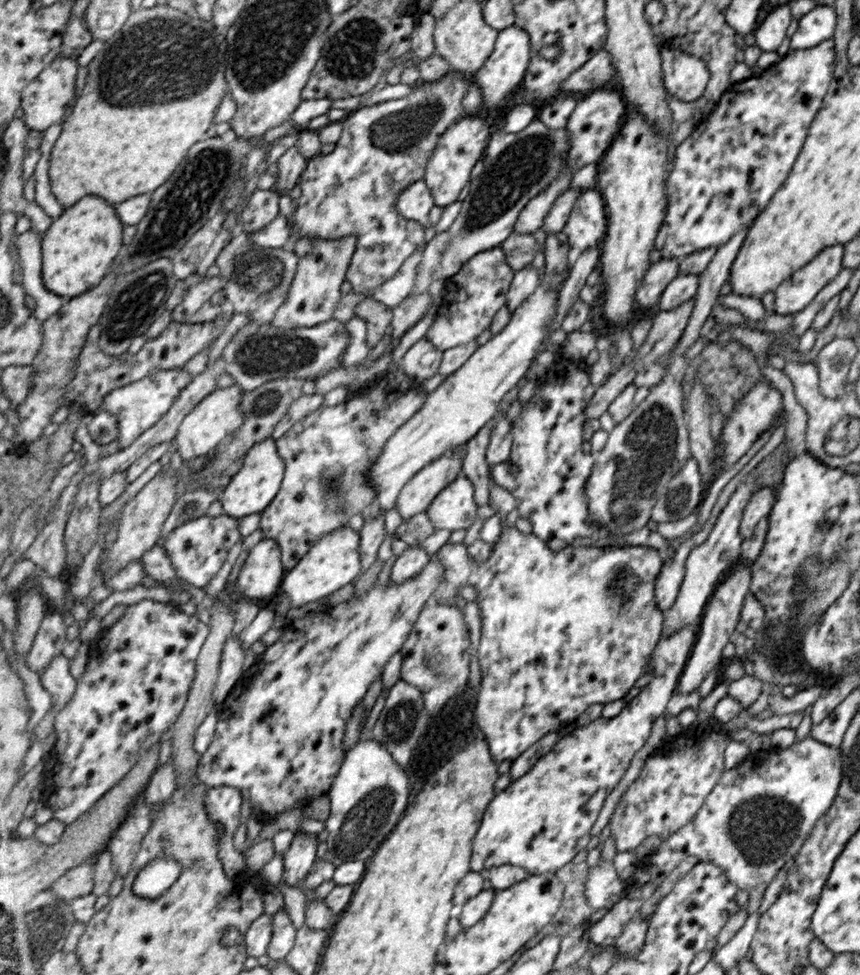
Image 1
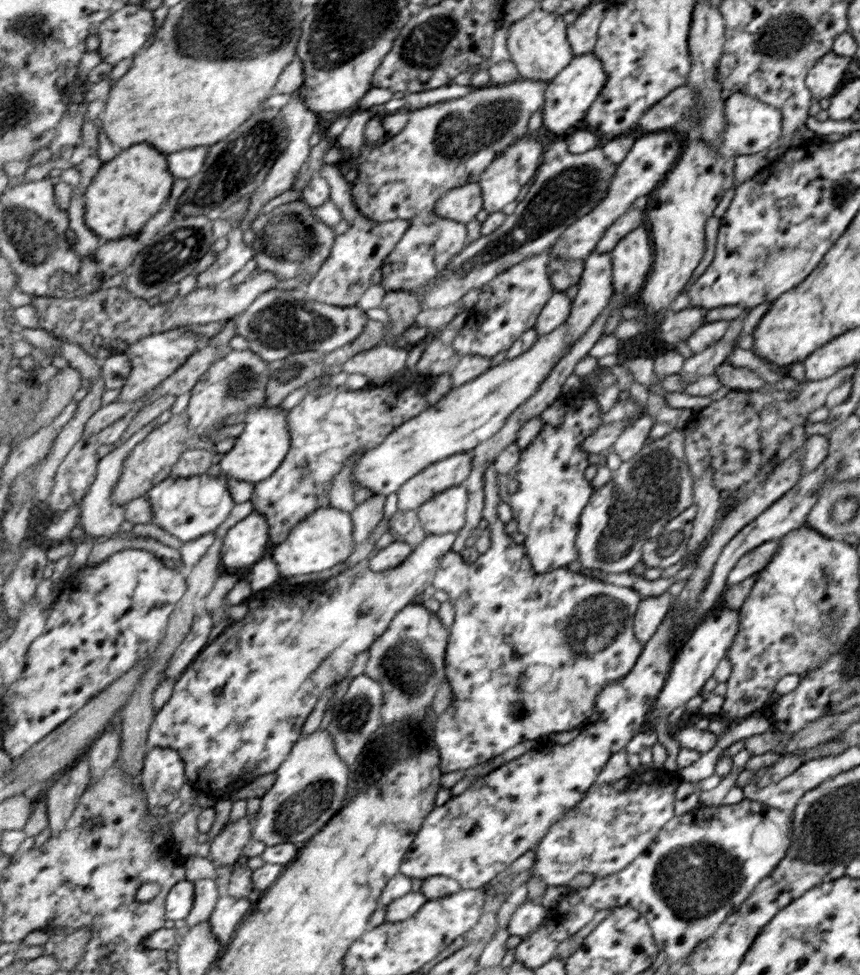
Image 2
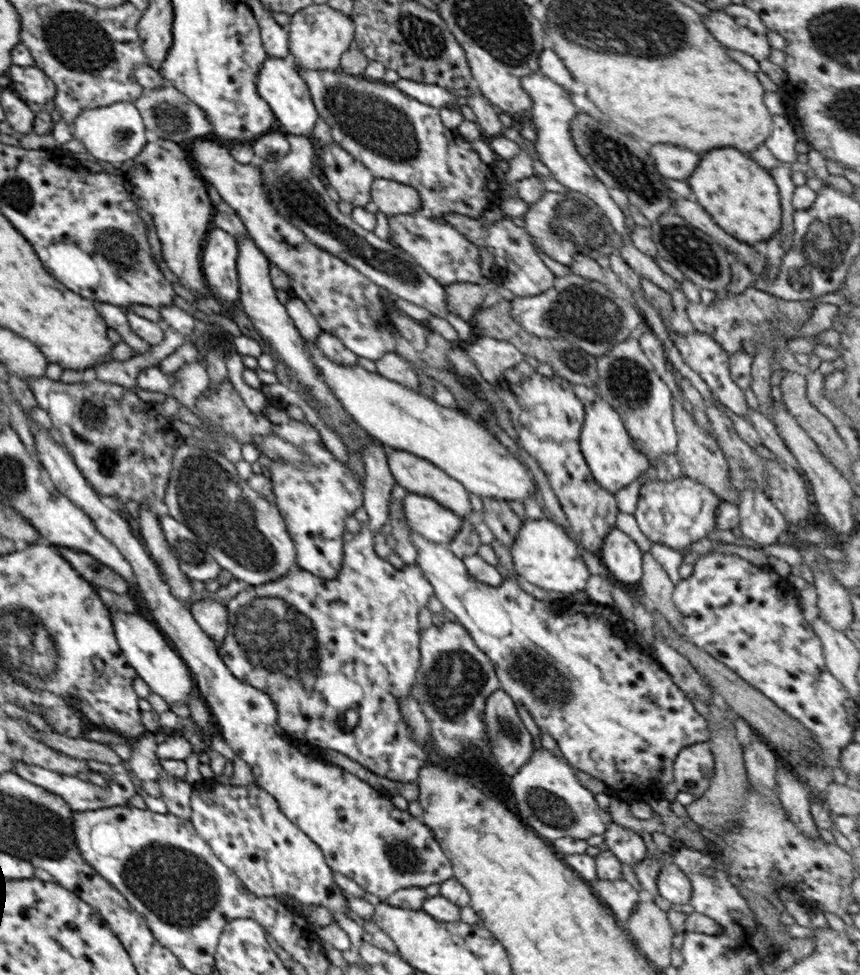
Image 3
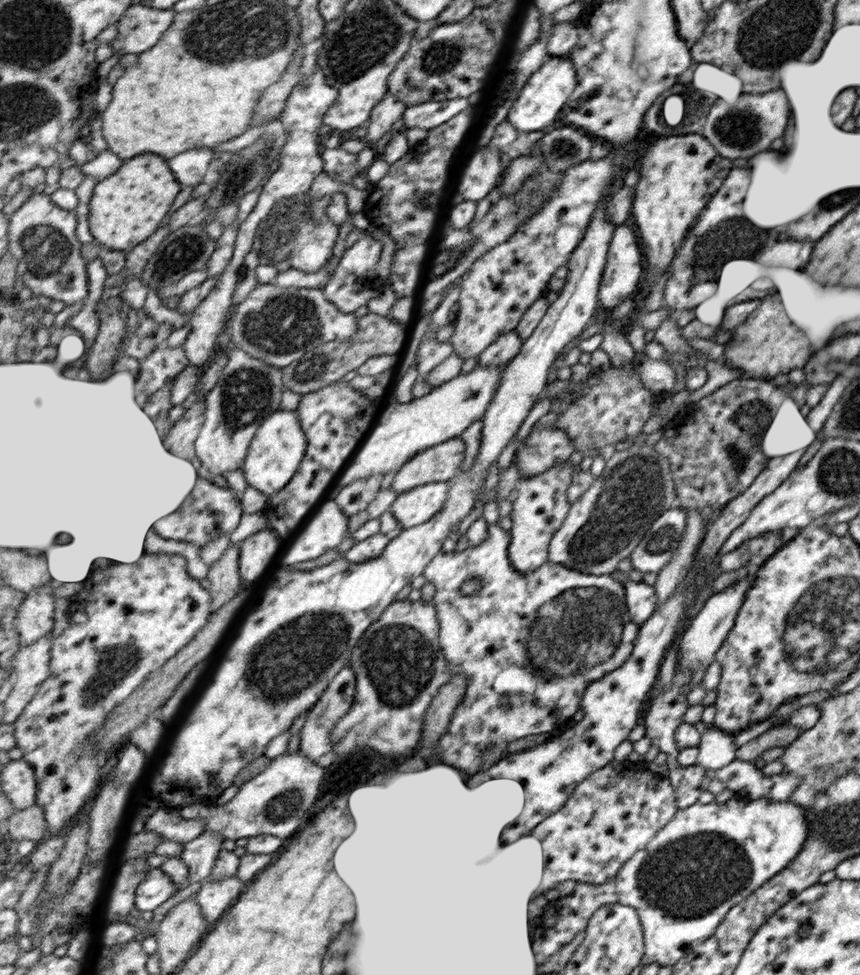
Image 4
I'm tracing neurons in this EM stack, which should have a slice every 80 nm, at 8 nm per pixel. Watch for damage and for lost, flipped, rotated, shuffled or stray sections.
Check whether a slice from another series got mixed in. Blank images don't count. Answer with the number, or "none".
none

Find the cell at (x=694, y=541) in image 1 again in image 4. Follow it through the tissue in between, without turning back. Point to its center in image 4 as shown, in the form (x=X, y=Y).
(x=640, y=600)

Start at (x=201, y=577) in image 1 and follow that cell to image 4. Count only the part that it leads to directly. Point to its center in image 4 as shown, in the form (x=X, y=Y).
(x=191, y=512)

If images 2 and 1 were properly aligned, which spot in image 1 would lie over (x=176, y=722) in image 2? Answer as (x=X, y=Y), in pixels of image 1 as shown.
(x=221, y=763)

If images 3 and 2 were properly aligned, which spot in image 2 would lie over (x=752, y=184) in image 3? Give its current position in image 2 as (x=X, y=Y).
(x=113, y=183)

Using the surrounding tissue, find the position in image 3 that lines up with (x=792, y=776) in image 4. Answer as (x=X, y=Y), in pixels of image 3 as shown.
(x=73, y=783)

